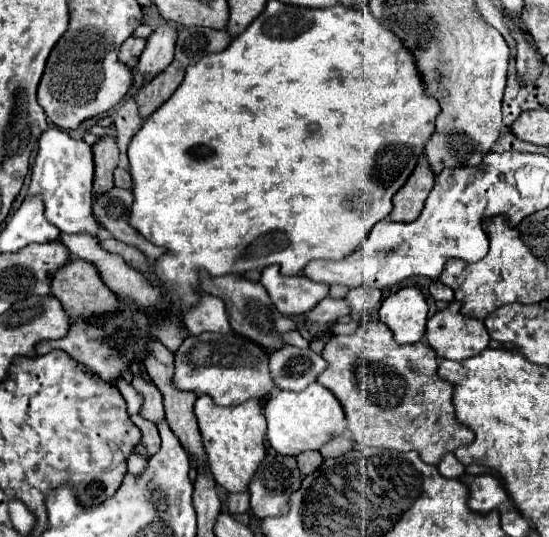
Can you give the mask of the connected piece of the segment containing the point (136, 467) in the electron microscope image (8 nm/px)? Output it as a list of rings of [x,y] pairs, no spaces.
[[[133,452],[133,454],[129,456],[129,460],[127,460],[127,466],[129,466],[131,476],[139,476],[139,474],[145,470],[147,460],[145,460],[145,458],[141,458],[141,456],[137,456],[137,454]]]

